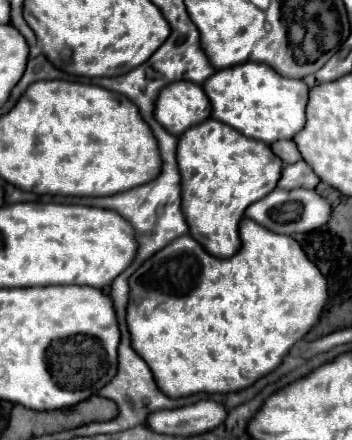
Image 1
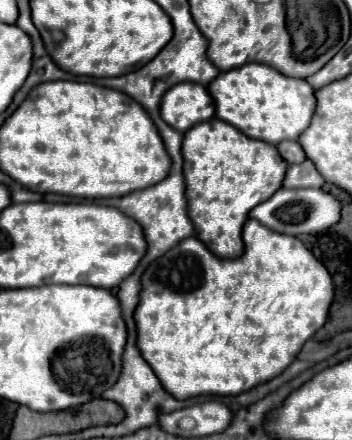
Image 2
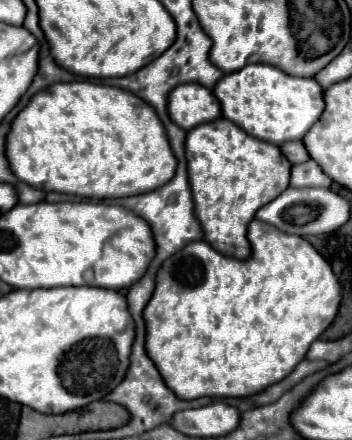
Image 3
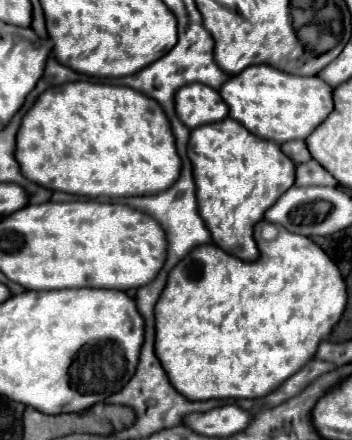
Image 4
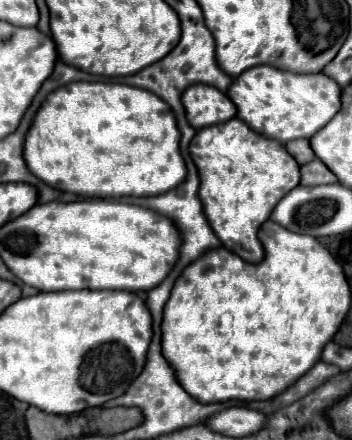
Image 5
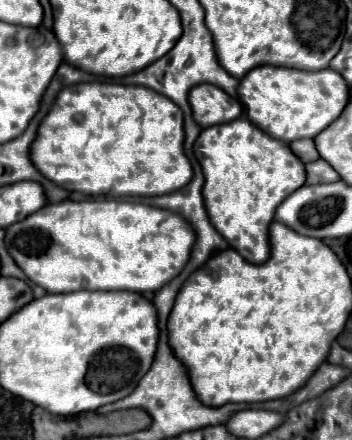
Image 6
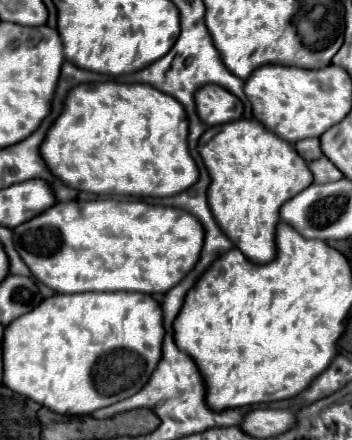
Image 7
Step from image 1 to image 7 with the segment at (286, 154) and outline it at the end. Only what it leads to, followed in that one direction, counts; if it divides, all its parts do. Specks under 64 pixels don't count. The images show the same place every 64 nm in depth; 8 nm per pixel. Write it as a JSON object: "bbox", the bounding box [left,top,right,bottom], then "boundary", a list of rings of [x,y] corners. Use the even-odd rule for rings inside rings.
{"bbox":[296,138,322,162],"boundary":[[[308,138],[308,140],[300,140],[296,142],[296,150],[298,154],[310,162],[310,160],[316,160],[322,156],[322,150],[320,150],[320,138]]]}

